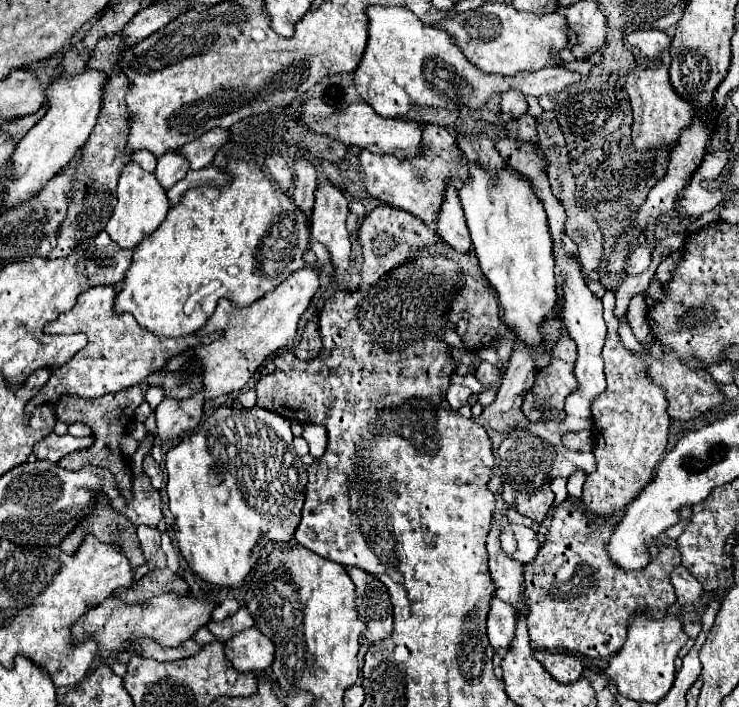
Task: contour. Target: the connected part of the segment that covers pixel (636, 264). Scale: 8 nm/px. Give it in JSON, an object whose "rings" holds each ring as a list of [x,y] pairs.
{"rings":[[[639,247],[629,255],[627,265],[625,265],[625,273],[627,275],[639,275],[649,267],[649,263],[651,263],[651,249]]]}

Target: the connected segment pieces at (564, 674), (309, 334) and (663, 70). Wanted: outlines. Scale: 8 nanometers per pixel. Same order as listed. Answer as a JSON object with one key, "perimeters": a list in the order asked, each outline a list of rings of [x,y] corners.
{"perimeters":[[[[533,651],[533,657],[559,681],[573,683],[583,673],[583,663],[579,657],[569,653],[549,653],[549,651]]],[[[309,321],[307,327],[303,329],[301,341],[299,341],[297,347],[293,349],[293,353],[295,353],[299,359],[309,359],[309,357],[315,357],[319,351],[321,351],[319,329],[317,329],[317,323],[315,323],[315,321]]],[[[655,61],[651,67],[633,67],[629,71],[625,89],[629,93],[629,101],[633,107],[633,143],[639,151],[655,149],[655,147],[673,147],[681,135],[681,131],[689,125],[689,117],[693,115],[693,107],[671,87],[669,67],[661,61]]]]}

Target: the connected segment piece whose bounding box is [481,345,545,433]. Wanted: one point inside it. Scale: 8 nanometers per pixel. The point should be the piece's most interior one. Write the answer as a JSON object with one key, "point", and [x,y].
{"point":[504,413]}

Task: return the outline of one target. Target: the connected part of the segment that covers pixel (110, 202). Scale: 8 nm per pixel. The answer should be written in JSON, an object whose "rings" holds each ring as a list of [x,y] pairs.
{"rings":[[[115,33],[109,39],[99,41],[87,61],[87,69],[91,69],[91,67],[99,69],[99,71],[103,69],[109,73],[109,79],[103,89],[97,125],[93,127],[89,139],[85,141],[85,145],[81,149],[81,157],[85,157],[85,163],[83,163],[81,171],[79,171],[79,167],[75,171],[75,177],[73,177],[75,187],[69,193],[71,205],[67,209],[63,223],[57,229],[57,247],[47,255],[49,259],[67,257],[79,245],[85,245],[87,241],[95,239],[95,235],[99,235],[105,229],[109,215],[111,215],[113,207],[117,205],[117,179],[119,179],[121,169],[131,159],[131,155],[125,155],[125,135],[129,131],[129,115],[125,115],[125,91],[129,91],[129,79],[125,79],[125,75],[121,75],[121,69],[119,69],[119,73],[115,73],[115,65],[119,65],[121,53],[123,53],[121,39],[119,39],[119,33]]]}

